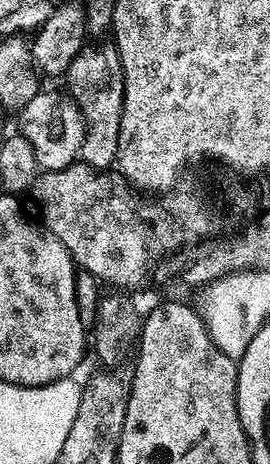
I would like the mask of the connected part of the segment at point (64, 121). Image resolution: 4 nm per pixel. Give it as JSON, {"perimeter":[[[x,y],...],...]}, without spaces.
{"perimeter":[[[43,89],[18,112],[19,133],[24,136],[36,155],[42,170],[54,171],[66,168],[79,156],[85,139],[85,119],[71,95],[66,92]]]}

